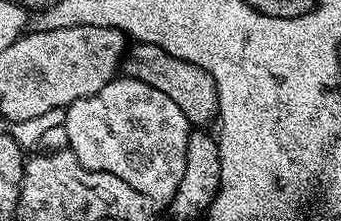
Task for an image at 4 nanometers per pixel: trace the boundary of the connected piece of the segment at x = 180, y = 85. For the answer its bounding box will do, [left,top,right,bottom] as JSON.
[121,43,219,127]

